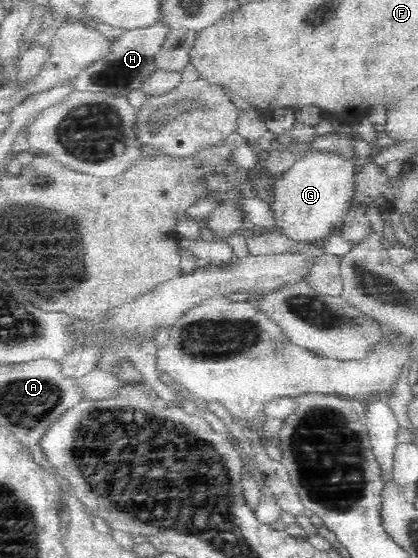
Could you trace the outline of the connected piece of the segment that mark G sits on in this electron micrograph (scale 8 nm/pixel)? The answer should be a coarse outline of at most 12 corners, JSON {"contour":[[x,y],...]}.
{"contour":[[308,152],[275,181],[274,226],[312,247],[354,196],[352,159]]}

